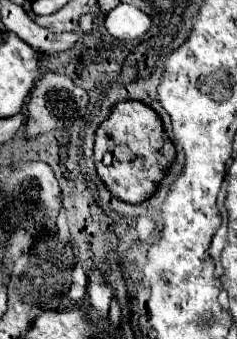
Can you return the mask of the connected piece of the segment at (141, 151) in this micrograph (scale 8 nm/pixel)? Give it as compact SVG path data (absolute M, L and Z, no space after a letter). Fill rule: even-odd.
M121 101L111 111L109 119L103 121L101 127L97 129L93 157L95 157L95 167L97 167L99 177L105 181L105 185L109 187L109 191L115 197L119 197L121 201L127 201L127 203L143 203L157 191L161 179L165 177L165 173L173 165L175 147L173 147L173 141L165 135L159 115L151 107L147 107L139 101ZM121 145L129 147L129 151L137 159L133 159L133 161L119 159L117 147L121 147ZM105 153L113 153L111 167L103 165Z

